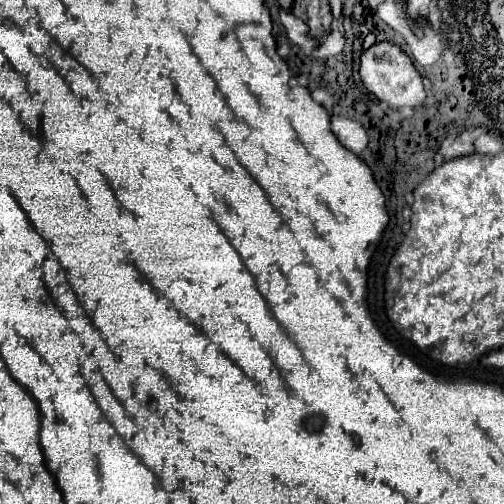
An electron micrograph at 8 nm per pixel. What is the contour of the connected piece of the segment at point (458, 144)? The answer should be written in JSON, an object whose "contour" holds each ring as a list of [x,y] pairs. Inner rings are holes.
{"contour":[[[465,129],[459,135],[447,137],[439,147],[439,155],[443,155],[445,161],[455,159],[455,157],[463,157],[463,155],[471,155],[473,153],[473,141],[481,133],[485,133],[485,131],[483,129]]]}

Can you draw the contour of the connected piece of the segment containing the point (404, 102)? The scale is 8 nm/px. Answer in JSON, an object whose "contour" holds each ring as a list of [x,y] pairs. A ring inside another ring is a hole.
{"contour":[[[379,41],[367,51],[361,53],[361,63],[359,63],[359,75],[363,85],[367,87],[369,93],[373,93],[379,101],[387,103],[391,109],[399,107],[417,107],[425,101],[427,93],[421,83],[421,75],[415,69],[413,61],[407,57],[405,51],[401,51],[395,43],[391,41]]]}

